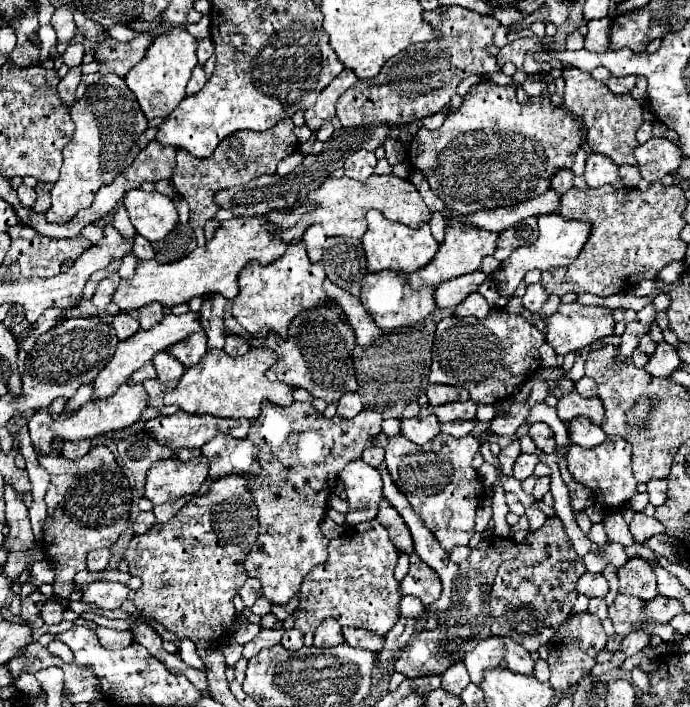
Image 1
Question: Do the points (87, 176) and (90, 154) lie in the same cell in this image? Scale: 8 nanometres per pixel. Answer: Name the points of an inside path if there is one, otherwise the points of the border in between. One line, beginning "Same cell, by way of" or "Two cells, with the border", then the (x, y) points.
Same cell, by way of (84, 165)

